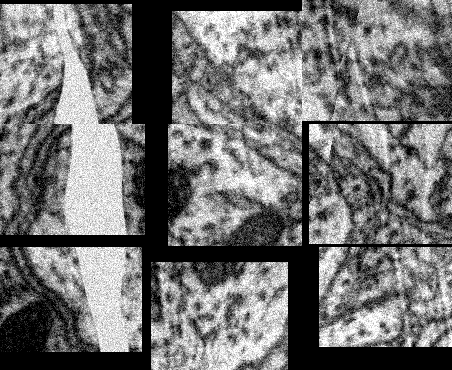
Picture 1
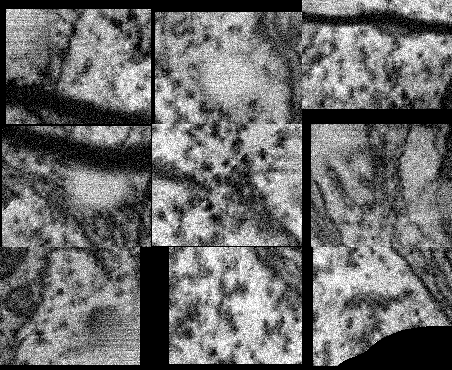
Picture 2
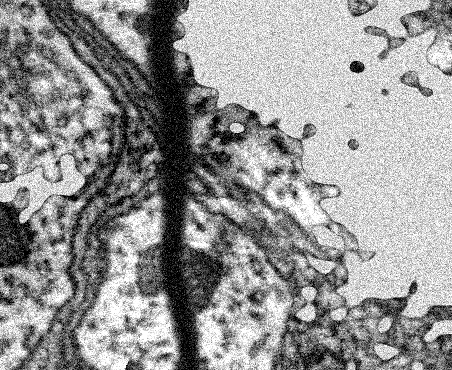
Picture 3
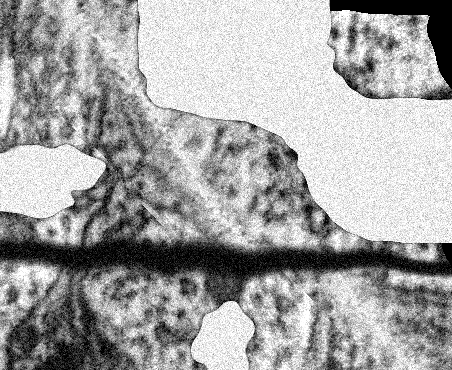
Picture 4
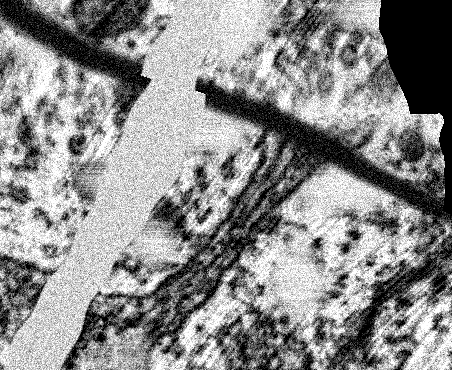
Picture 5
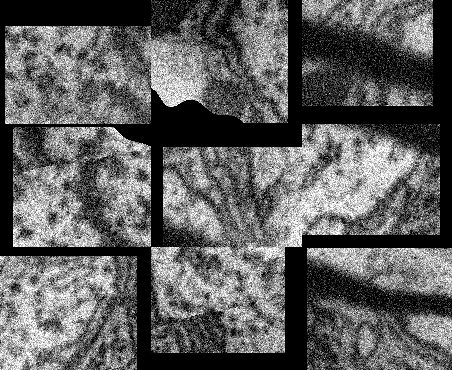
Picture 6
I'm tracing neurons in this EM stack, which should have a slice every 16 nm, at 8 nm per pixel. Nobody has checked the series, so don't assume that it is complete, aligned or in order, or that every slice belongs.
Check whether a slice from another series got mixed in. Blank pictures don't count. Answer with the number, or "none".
none

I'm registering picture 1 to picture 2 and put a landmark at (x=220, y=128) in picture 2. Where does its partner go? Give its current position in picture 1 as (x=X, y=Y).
(x=313, y=59)

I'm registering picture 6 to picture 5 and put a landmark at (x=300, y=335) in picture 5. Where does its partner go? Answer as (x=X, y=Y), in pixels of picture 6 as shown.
(x=84, y=82)

